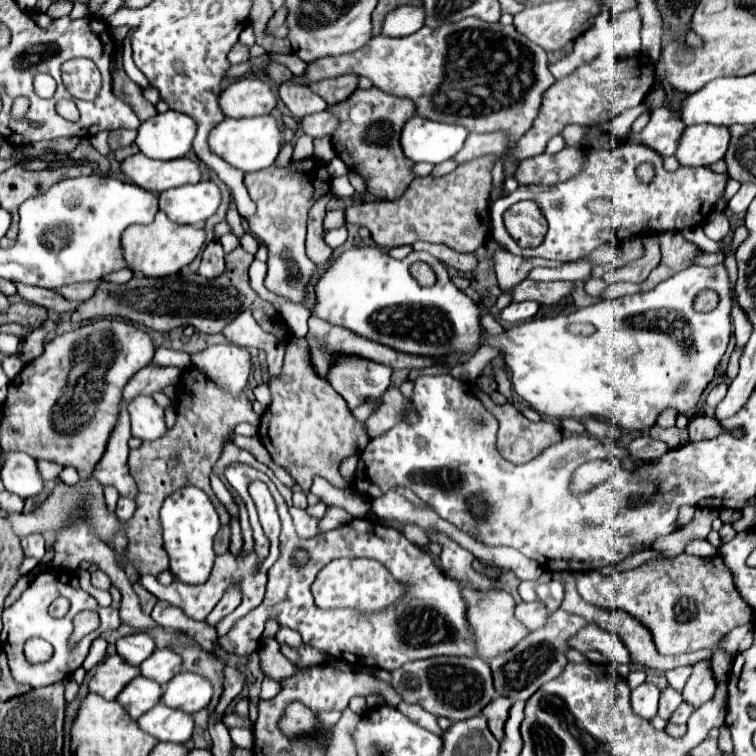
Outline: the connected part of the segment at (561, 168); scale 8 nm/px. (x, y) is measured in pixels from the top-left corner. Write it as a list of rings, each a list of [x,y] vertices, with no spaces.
[[[563,148],[557,154],[539,154],[517,166],[519,184],[557,184],[573,178],[583,164],[581,148]]]

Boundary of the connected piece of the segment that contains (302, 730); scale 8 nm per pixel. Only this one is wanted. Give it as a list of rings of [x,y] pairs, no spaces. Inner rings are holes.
[[[299,702],[291,704],[281,718],[281,728],[287,736],[311,734],[315,732],[315,716],[305,706],[299,706]]]

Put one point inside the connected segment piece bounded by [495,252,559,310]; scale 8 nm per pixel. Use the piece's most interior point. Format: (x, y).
(511, 269)

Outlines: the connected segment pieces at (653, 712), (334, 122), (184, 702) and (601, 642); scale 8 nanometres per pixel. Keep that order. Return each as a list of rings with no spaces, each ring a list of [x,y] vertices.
[[[643,682],[641,686],[637,686],[631,692],[631,706],[633,712],[641,718],[651,720],[653,716],[657,716],[657,704],[659,704],[659,688],[655,684]]]
[[[329,110],[311,114],[301,120],[301,128],[311,138],[331,138],[333,132],[339,128],[339,118]]]
[[[179,672],[171,678],[163,692],[163,702],[171,708],[181,708],[195,714],[209,706],[213,698],[213,684],[195,672]]]
[[[587,624],[583,630],[579,630],[577,638],[571,638],[571,646],[583,654],[587,654],[589,650],[597,650],[613,662],[631,664],[631,654],[623,646],[623,642],[617,636],[603,630],[601,626]]]

